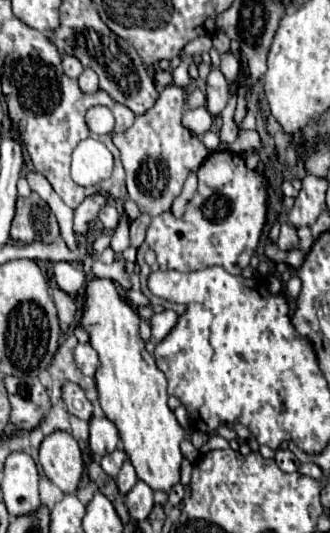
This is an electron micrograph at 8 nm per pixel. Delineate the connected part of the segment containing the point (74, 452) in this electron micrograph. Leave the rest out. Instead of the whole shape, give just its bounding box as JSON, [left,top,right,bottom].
[40,431,84,493]

